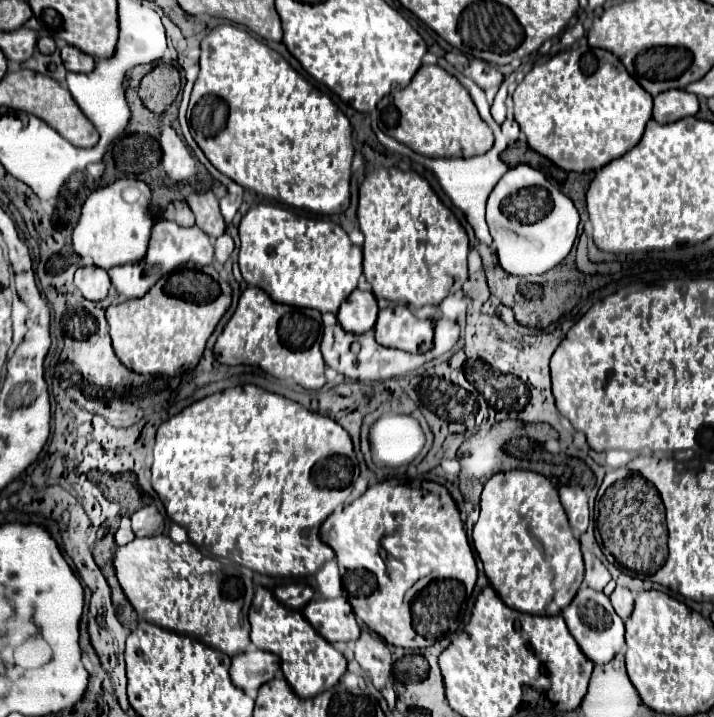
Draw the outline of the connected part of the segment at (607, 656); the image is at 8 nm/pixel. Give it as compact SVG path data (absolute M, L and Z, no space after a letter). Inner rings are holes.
M586 584L578 590L578 594L572 598L570 606L564 608L562 612L566 626L570 630L570 634L576 638L578 646L582 648L582 652L594 662L594 664L604 664L610 662L622 648L624 644L624 622L622 618L614 612L610 598L604 592L596 592L592 588L588 588Z

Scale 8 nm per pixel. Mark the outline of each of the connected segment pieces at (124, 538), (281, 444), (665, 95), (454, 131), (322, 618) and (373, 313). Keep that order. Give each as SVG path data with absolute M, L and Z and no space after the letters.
M122 517L119 528L114 535L116 544L119 546L125 545L130 542L130 540L134 540L135 537L130 525L130 517Z
M246 384L246 386L236 386L236 388L226 388L222 392L210 394L194 404L190 404L188 408L184 408L180 414L172 416L170 420L166 420L156 434L156 446L154 446L154 464L152 464L152 488L156 490L156 494L160 496L160 500L164 502L166 514L170 516L172 522L180 524L182 528L186 528L188 538L192 540L192 544L216 558L232 558L238 564L248 566L254 572L260 574L268 574L268 576L292 576L292 578L304 578L304 576L312 576L316 574L316 570L328 562L330 558L334 558L334 550L330 550L330 546L326 546L320 540L320 526L322 522L336 510L338 504L342 504L350 492L352 492L352 480L354 480L354 468L356 468L356 452L350 440L350 434L336 424L332 418L310 412L306 408L302 408L298 402L292 402L284 396L266 392L258 386Z
M666 90L654 98L654 120L670 124L686 116L696 116L698 98L686 90Z
M424 64L414 76L414 82L410 82L404 90L390 92L390 96L382 98L382 102L378 104L378 112L380 130L422 156L468 158L484 154L494 146L494 136L488 124L478 116L470 94L462 88L462 84L458 84L458 80L454 80L454 76L450 76L438 64Z
M346 598L312 600L302 614L328 642L350 642L360 636L360 628Z
M354 290L338 308L338 322L346 332L364 334L374 328L378 316L378 304L372 292Z

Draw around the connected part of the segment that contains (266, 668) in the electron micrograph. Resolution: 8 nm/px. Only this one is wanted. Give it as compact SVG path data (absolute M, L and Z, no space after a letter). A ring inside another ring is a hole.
M250 648L232 658L230 678L232 682L244 690L248 696L256 696L258 688L274 678L280 670L280 658L272 652L264 652L258 648Z

